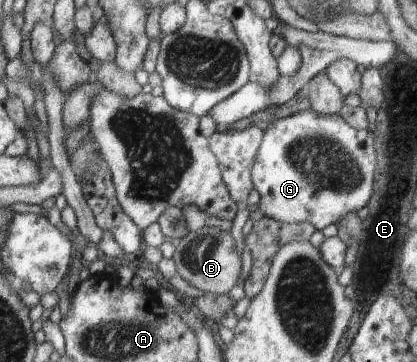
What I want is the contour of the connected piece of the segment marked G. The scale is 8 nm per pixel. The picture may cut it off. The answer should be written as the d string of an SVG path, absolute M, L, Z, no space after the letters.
M310 108L276 119L263 131L261 145L252 163L251 179L260 195L260 212L283 223L312 223L321 231L349 213L357 213L367 206L374 194L374 170L381 157L378 145L371 129L356 130L339 113L323 115Z

